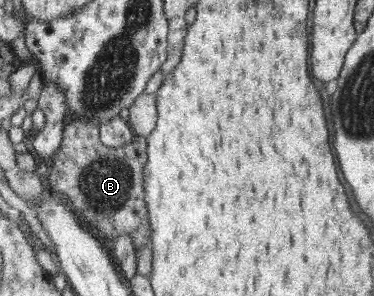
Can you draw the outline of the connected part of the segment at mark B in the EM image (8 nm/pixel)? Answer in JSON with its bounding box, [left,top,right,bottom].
[48,119,152,250]

